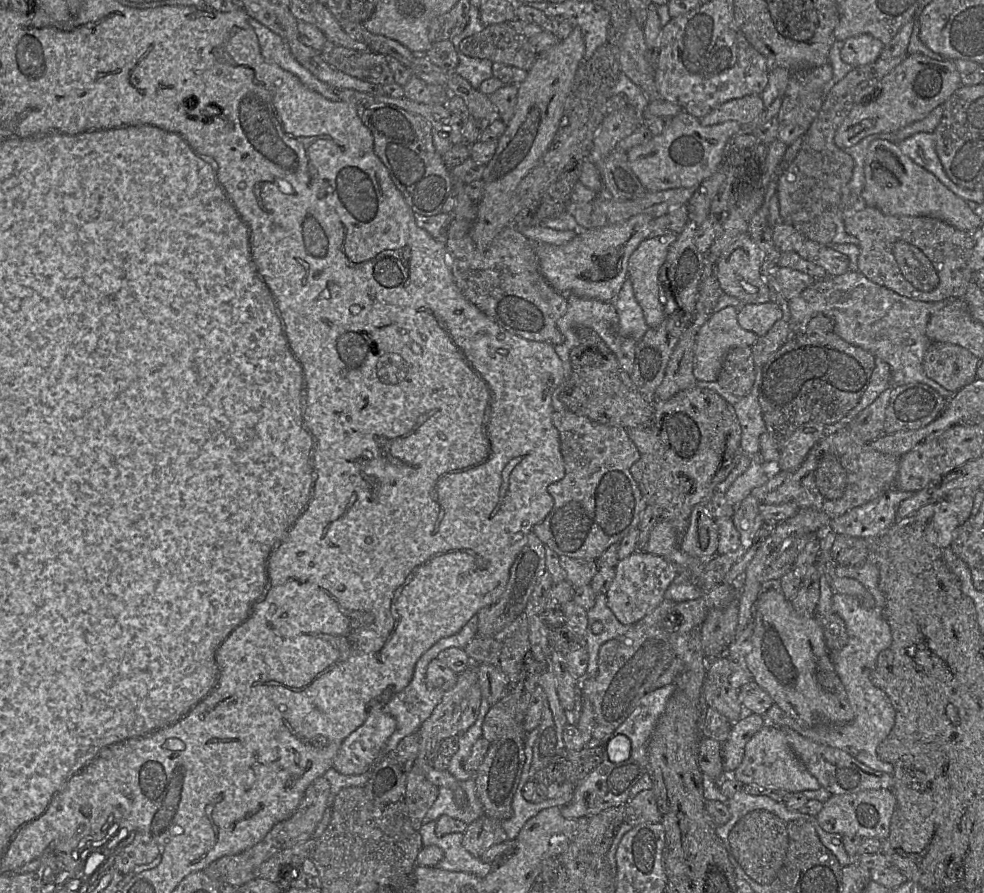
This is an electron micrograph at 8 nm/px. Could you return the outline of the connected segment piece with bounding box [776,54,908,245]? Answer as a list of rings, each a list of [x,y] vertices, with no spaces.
[[[904,54],[887,60],[878,58],[872,63],[854,67],[848,72],[829,90],[818,115],[802,137],[802,145],[796,157],[779,172],[776,194],[780,215],[784,223],[795,228],[807,239],[828,245],[835,236],[835,216],[843,190],[852,178],[854,160],[843,149],[836,146],[834,136],[854,105],[855,88],[865,80],[881,80],[907,56]]]

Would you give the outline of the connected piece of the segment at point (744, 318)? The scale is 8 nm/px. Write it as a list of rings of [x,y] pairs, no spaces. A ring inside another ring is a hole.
[[[771,302],[745,304],[738,311],[738,323],[758,337],[765,335],[782,317],[780,307]]]

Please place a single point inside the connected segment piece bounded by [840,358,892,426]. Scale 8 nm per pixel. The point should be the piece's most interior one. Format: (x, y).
(880, 380)

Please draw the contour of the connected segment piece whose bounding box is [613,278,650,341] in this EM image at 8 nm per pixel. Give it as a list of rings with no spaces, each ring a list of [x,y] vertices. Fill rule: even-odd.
[[[627,278],[621,290],[613,300],[618,317],[618,334],[622,337],[631,337],[636,341],[642,339],[650,328],[644,318],[644,313],[637,302],[632,282]]]

